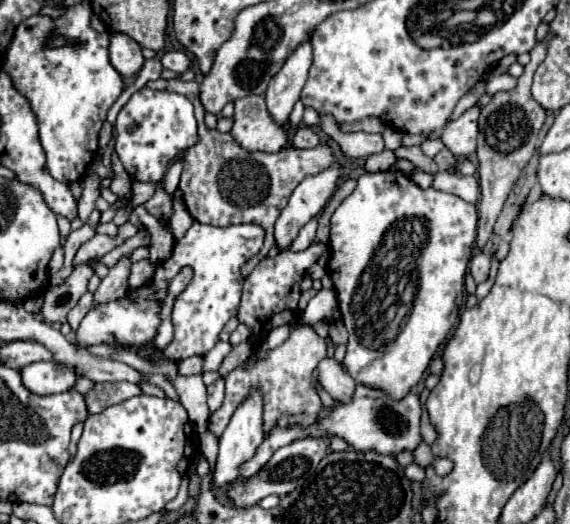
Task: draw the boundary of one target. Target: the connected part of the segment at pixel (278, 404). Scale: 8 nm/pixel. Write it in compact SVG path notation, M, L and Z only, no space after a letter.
M296 326L290 338L282 346L272 350L266 360L256 362L254 366L240 366L226 376L224 380L226 398L224 398L224 404L210 416L208 430L220 436L228 426L232 412L240 406L240 400L248 396L252 386L260 388L264 394L264 430L266 432L268 428L272 428L272 424L280 424L282 428L288 424L300 424L300 426L314 424L322 410L322 402L318 392L312 386L310 376L322 358L326 358L326 342L310 326Z

